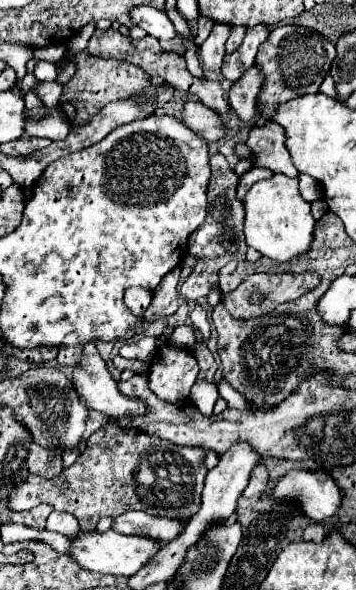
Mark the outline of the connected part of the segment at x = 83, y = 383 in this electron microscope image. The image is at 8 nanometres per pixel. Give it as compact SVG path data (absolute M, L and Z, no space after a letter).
M88 341L88 343L84 345L82 361L80 361L80 365L74 369L72 381L74 381L74 387L76 387L78 395L84 397L84 401L86 401L86 405L88 405L90 409L96 409L96 411L100 411L100 413L106 413L106 415L112 417L112 419L124 419L124 417L126 417L126 419L138 419L138 417L142 417L142 413L146 413L146 403L144 403L144 401L138 401L136 397L126 397L126 395L120 393L118 383L110 377L110 373L108 373L108 369L106 369L106 363L104 363L104 359L100 357L100 353L98 353L98 349L96 349L94 343L96 343L96 341Z

